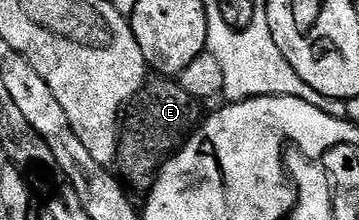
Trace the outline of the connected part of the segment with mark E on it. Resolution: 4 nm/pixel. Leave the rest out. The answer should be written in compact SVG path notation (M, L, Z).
M155 77L143 84L122 116L114 162L114 166L119 167L118 178L132 192L150 192L164 163L190 139L199 126L199 107L200 100L189 97L189 93L185 93L185 89L181 89L174 78Z

